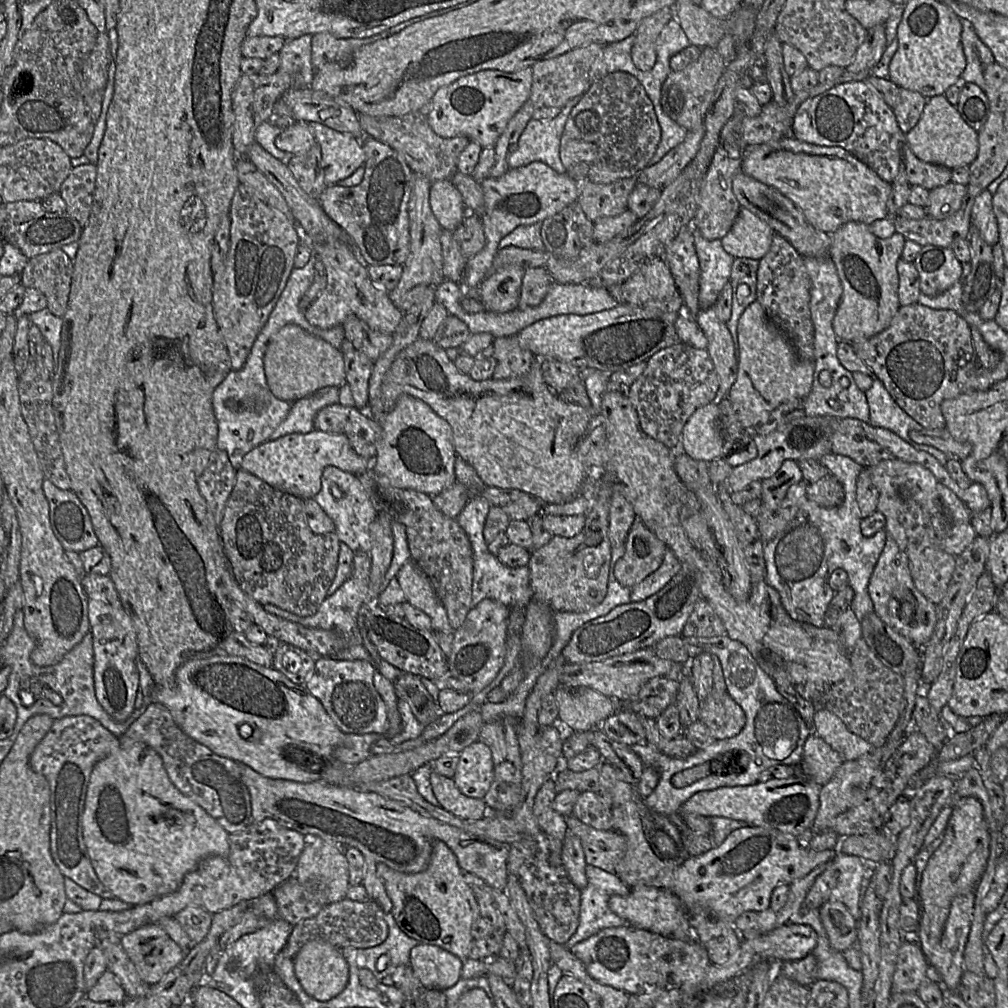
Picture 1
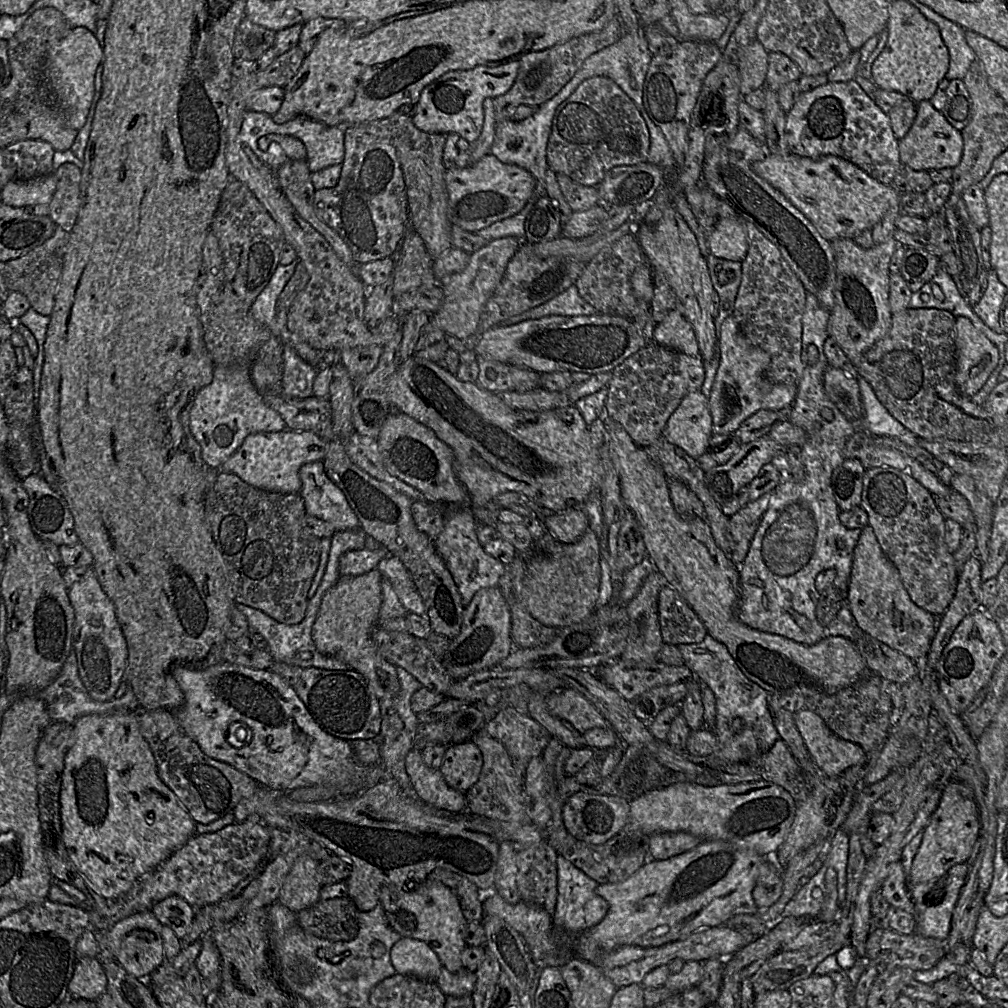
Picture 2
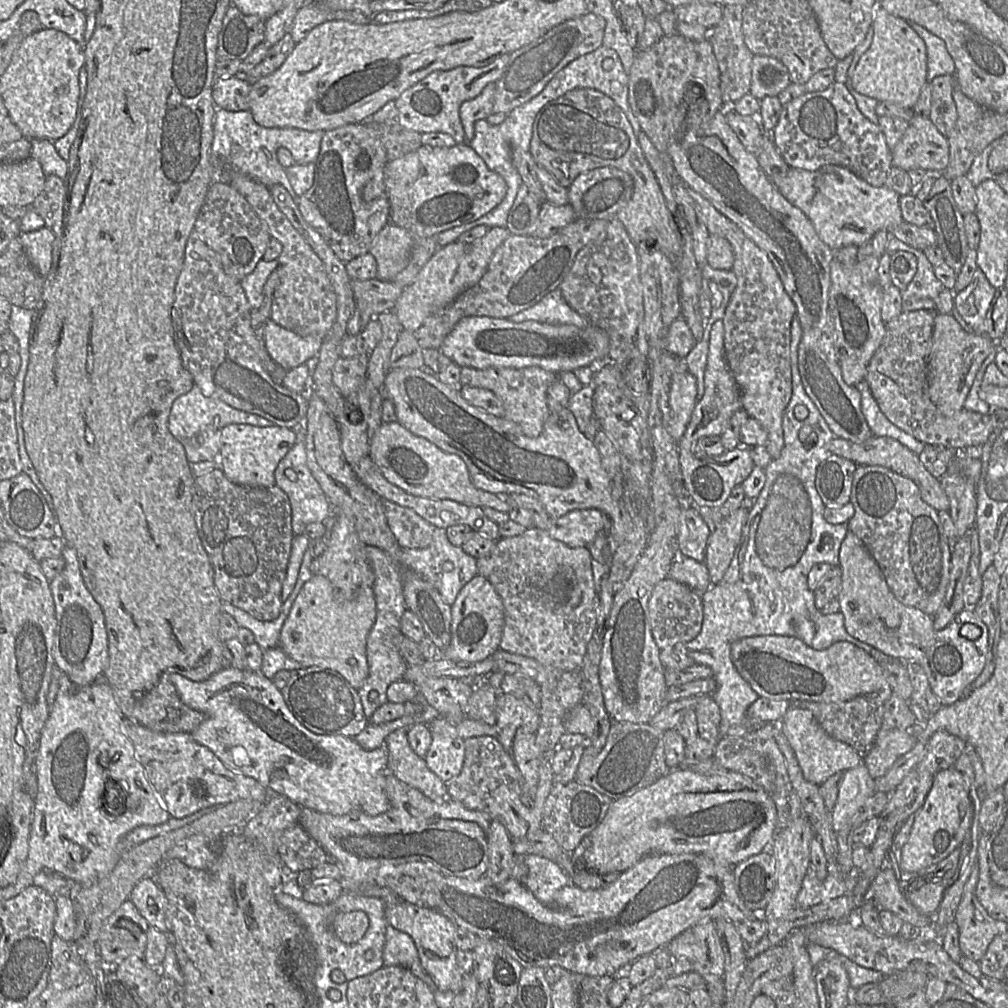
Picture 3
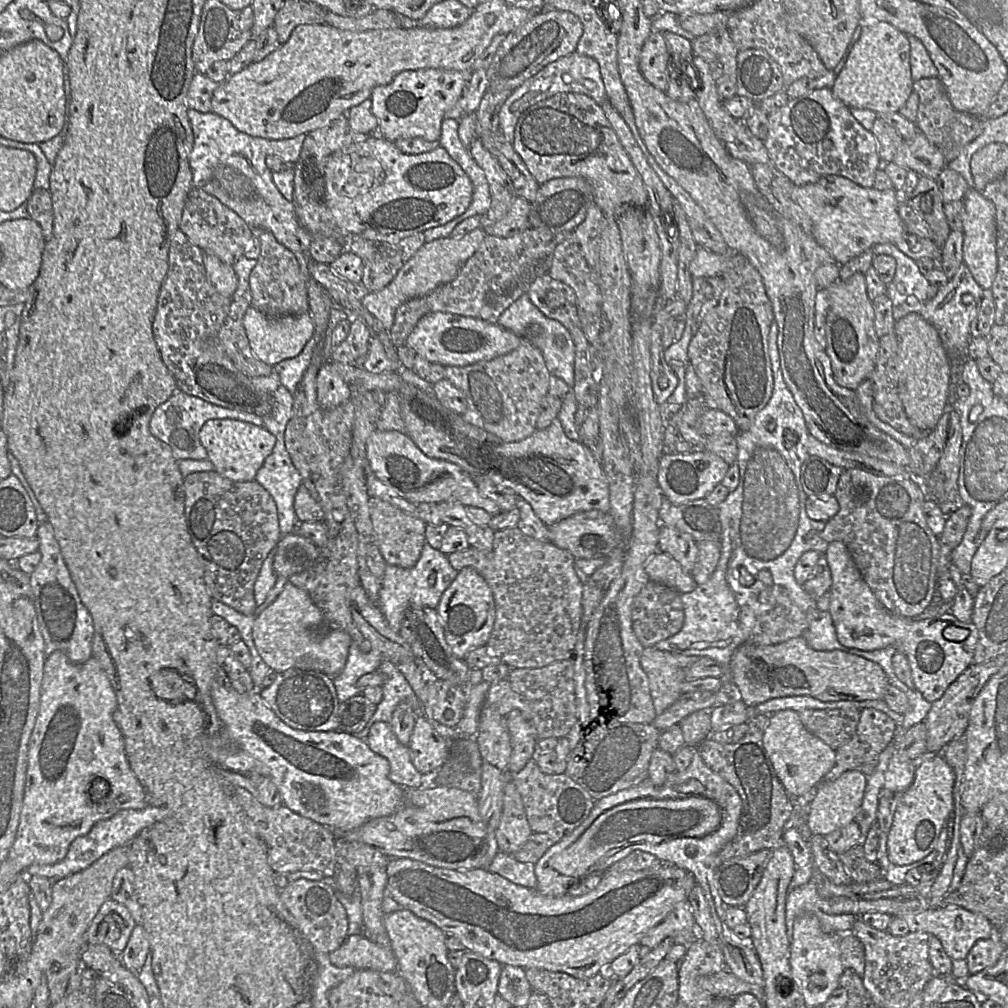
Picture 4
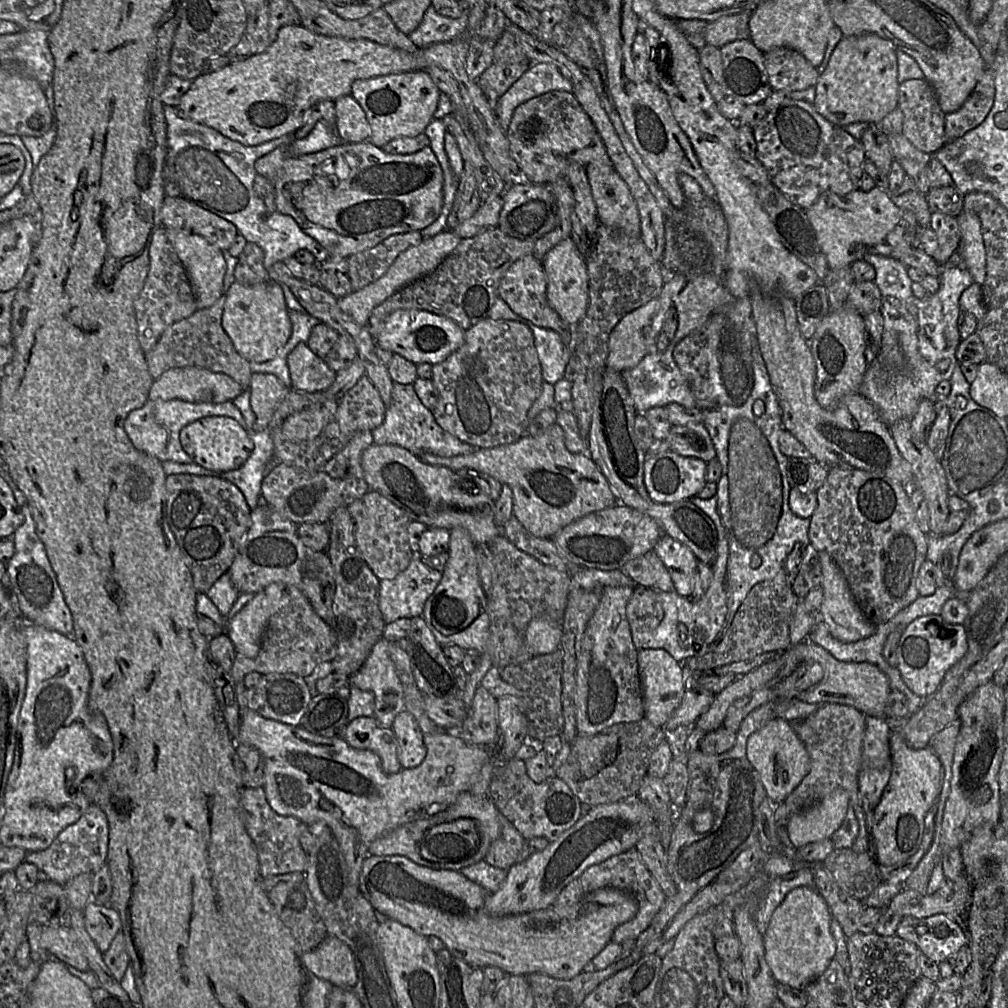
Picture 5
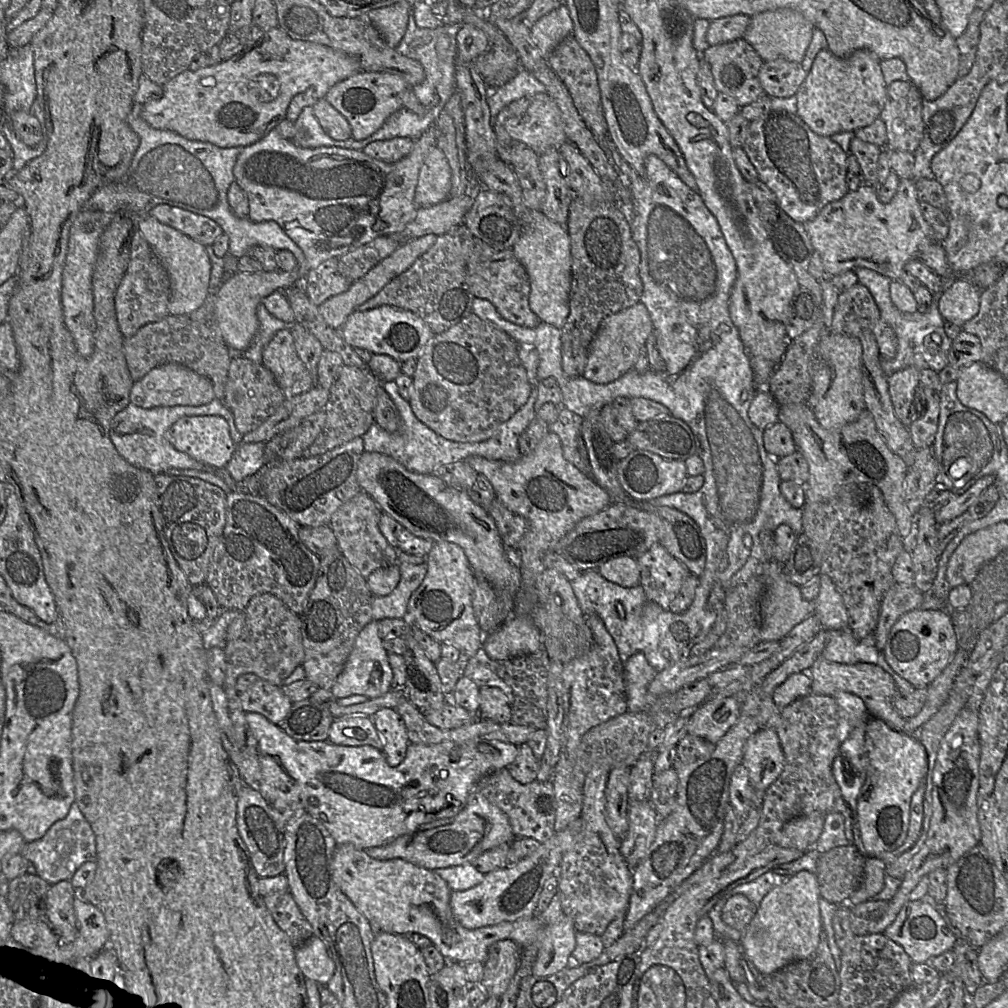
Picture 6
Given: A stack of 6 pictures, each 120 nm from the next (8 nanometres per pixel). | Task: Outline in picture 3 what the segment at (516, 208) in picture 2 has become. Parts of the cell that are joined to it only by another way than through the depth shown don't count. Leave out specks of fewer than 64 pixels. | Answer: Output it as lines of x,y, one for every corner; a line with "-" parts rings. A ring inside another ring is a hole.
466,143
452,147
421,146
404,156
390,160
383,168
383,183
373,180
362,190
362,198
369,202
385,193
390,204
389,224
401,227
416,239
435,237
450,228
472,222
497,207
505,198
507,184
498,173
490,170
484,160

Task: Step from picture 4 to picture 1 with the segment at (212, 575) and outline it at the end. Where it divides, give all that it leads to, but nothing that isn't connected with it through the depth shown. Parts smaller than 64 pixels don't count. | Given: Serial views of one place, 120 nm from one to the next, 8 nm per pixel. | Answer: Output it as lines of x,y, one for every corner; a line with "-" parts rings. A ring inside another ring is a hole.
238,469
235,485
218,527
229,568
240,588
261,605
274,605
300,617
317,612
328,595
339,564
341,541
333,531
315,534
308,527
304,499
277,490
260,478

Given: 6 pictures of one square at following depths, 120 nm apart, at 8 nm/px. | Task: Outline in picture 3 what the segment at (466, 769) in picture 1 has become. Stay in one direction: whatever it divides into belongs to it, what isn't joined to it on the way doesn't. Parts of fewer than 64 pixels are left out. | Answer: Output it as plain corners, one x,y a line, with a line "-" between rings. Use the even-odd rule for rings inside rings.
431,732
432,742
424,757
428,768
448,783
462,770
465,758
464,740

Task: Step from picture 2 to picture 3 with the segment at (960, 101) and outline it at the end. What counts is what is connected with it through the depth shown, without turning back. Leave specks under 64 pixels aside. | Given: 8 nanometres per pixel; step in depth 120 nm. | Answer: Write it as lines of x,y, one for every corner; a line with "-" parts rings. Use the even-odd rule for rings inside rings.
938,76
930,80
928,84
931,88
931,109
927,117
941,134
948,136
954,128
958,117
953,99
954,76

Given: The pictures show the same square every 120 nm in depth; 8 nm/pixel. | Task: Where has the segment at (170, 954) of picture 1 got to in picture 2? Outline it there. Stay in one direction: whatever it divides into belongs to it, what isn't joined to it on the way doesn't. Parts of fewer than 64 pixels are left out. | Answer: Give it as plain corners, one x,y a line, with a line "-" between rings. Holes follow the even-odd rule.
144,911
120,920
106,932
107,946
117,962
128,973
145,982
165,962
161,925
151,911

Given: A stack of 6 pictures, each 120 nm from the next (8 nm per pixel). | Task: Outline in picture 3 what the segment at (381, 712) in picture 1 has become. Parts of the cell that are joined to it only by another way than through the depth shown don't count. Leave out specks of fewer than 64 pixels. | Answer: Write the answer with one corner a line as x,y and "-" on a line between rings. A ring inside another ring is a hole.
309,667
290,671
291,676
281,689
283,699
295,718
309,731
320,735
354,738
369,724
358,691
338,672

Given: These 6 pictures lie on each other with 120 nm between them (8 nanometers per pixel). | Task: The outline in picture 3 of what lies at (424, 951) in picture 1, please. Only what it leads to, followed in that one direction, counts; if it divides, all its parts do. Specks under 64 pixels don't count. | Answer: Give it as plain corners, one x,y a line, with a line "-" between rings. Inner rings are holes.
389,924
385,932
383,961
386,966
404,968
419,963
419,956
413,939
408,934
393,928

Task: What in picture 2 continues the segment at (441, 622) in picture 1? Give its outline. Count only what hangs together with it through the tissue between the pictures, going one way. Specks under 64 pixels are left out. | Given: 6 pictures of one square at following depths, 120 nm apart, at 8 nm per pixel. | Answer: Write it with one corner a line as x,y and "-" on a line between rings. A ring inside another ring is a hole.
389,555
383,558
377,570
391,582
398,598
408,612
424,615
425,605
417,587
402,561

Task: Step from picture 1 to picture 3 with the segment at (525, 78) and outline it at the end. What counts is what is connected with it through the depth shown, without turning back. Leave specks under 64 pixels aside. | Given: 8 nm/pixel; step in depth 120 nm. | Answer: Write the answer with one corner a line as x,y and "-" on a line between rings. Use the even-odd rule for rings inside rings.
508,55
499,57
491,64
483,67
462,66
446,71
436,71
424,79
405,90
395,101
394,104
398,110
396,120
406,129
419,133
442,132
452,136
457,143
469,141
466,138
464,126
460,119
460,106
476,96
490,83
497,82
501,77
503,70
508,62

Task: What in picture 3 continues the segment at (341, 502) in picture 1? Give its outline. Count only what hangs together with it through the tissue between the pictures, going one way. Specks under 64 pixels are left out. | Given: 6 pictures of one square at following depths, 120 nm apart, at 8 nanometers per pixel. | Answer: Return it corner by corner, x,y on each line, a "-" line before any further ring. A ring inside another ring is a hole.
298,427
296,431
299,435
299,441
279,462
274,477
275,486
279,487
288,496
291,506
292,530
295,536
299,536
304,533
305,527
309,523
323,522
332,515
333,506
307,466
307,452
303,443
304,427

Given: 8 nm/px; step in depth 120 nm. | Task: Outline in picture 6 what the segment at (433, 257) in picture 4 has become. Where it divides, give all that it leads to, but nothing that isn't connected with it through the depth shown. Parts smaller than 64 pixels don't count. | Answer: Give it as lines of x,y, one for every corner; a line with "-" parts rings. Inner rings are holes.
426,235
402,243
391,255
383,259
363,277
355,282
351,282
349,288
336,296
333,296
320,304
318,310
328,326
335,329
340,329
356,308
365,303
370,298
374,297
385,285
387,285
395,277
399,276
425,252
427,252
436,242
438,235

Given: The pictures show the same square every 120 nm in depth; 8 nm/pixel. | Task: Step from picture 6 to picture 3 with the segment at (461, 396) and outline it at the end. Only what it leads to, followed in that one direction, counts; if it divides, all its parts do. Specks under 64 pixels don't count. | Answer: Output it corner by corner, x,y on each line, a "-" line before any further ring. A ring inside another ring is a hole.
537,366
526,368
489,367
476,369
461,367
460,383
492,391
503,403
504,418
521,426
528,437
538,436
550,415
547,405
547,390
558,374

